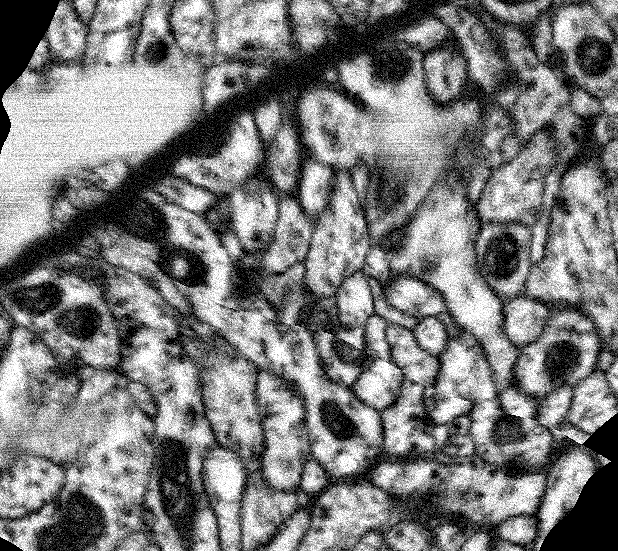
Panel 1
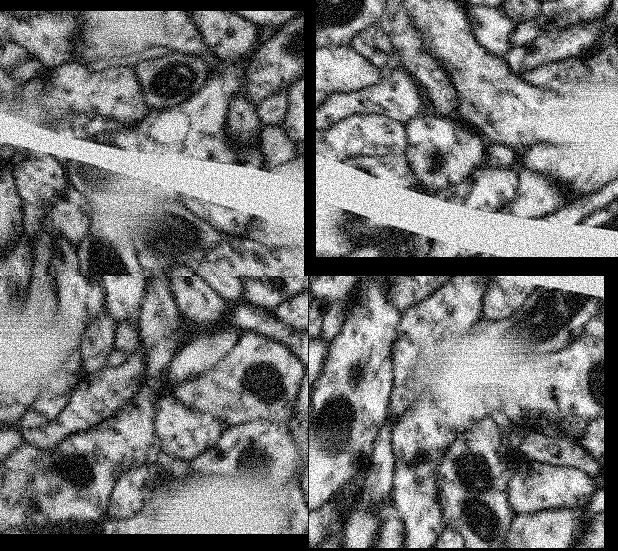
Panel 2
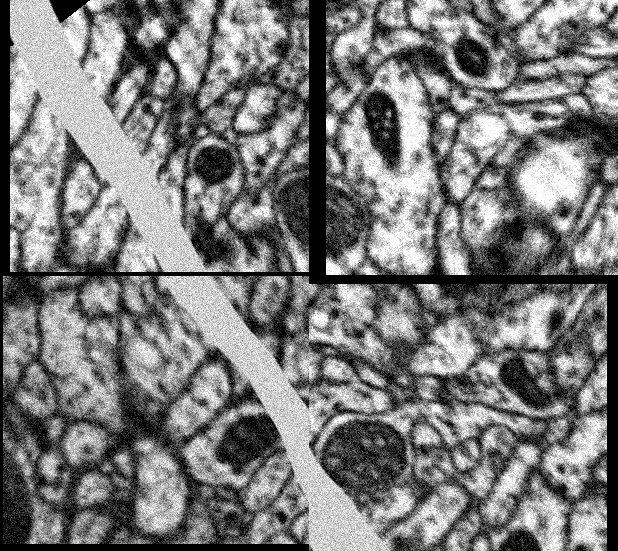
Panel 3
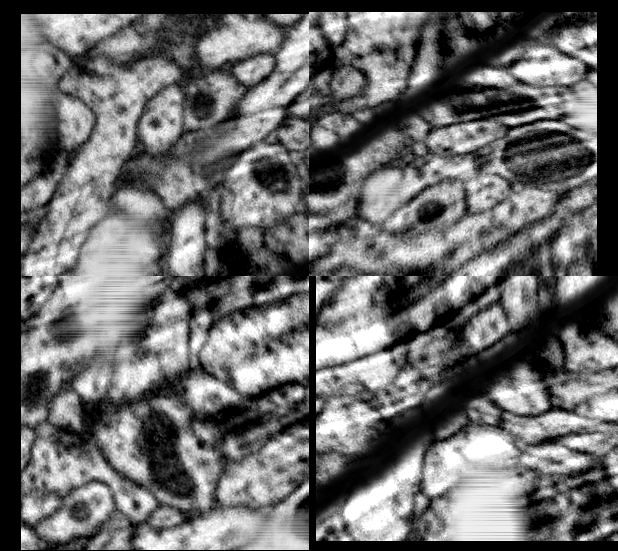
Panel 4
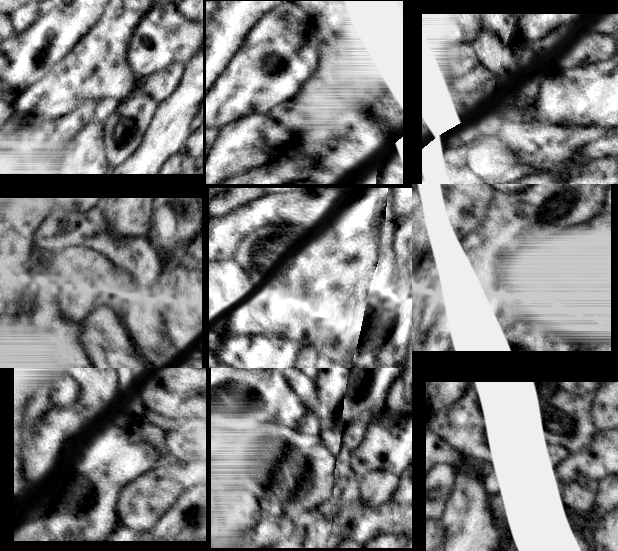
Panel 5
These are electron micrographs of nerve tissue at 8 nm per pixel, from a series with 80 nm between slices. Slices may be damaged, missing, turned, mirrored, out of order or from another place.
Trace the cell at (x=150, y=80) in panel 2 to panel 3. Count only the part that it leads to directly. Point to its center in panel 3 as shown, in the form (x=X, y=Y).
(x=140, y=126)

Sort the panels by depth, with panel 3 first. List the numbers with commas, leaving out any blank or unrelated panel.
3, 4, 5, 1, 2

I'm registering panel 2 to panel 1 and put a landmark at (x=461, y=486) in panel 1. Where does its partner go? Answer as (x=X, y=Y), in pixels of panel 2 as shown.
(x=419, y=14)

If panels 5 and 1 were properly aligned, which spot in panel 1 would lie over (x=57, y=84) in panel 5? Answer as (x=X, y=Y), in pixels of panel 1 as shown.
(x=590, y=203)

